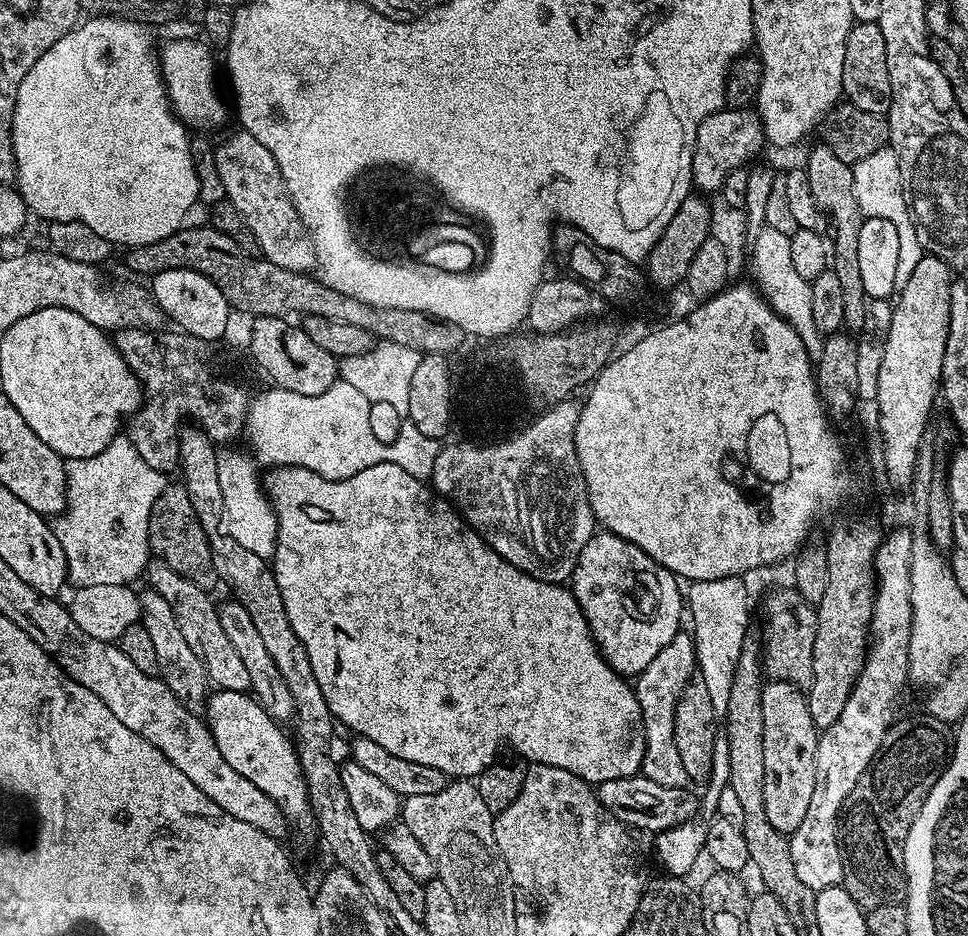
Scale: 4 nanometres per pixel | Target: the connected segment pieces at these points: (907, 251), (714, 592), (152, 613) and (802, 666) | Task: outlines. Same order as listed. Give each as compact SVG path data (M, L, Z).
M886 146L882 150L874 150L874 154L862 158L857 164L852 165L852 173L856 175L856 197L860 209L867 209L874 218L886 218L890 222L894 222L894 230L898 230L896 283L903 286L912 280L914 266L920 264L921 258L926 253L918 242L918 234L912 225L912 215L908 212L908 204L904 201L904 193L900 190L898 158L891 146Z
M727 576L726 578L714 578L713 580L694 580L687 585L686 588L686 604L690 609L690 616L692 612L692 625L690 631L696 641L696 663L698 665L698 672L701 677L709 678L708 676L724 676L723 678L730 678L736 669L738 662L738 654L744 645L745 636L749 635L750 628L748 628L748 588L744 585L745 581L738 576Z
M145 587L145 592L139 593L140 599L140 620L146 626L147 632L154 650L158 657L158 675L161 680L170 686L174 698L182 702L190 711L199 713L205 707L210 695L210 681L204 664L194 650L190 650L190 645L186 642L186 637L182 635L182 630L178 630L178 621L174 619L174 610L170 610L162 594L158 594L151 588Z
M795 587L780 588L768 596L768 613L764 616L762 635L762 672L768 680L781 680L807 686L814 674L814 634L816 610L798 594Z

